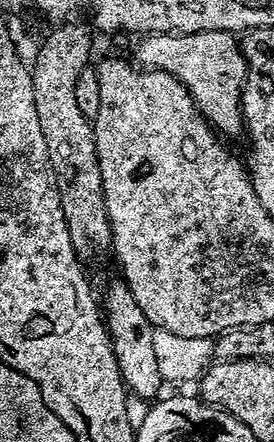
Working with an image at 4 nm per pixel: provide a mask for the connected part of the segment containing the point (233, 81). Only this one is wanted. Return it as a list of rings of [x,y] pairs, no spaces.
[[[186,32],[149,34],[137,48],[138,65],[157,68],[178,76],[189,88],[206,120],[222,137],[241,136],[241,87],[245,85],[245,54],[238,37],[231,32]]]

